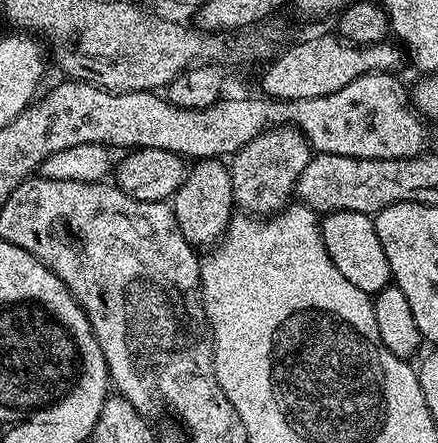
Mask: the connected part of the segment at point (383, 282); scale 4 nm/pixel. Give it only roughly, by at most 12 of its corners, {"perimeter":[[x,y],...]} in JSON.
{"perimeter":[[329,211],[319,228],[337,273],[373,297],[392,282],[372,216]]}

